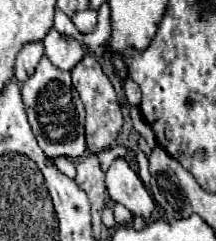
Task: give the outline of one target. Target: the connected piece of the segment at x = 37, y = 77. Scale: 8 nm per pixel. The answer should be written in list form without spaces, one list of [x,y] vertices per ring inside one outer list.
[[[45,56],[35,68],[33,76],[29,76],[21,86],[21,96],[25,102],[25,110],[29,116],[29,124],[37,138],[39,148],[49,158],[79,158],[85,154],[85,110],[77,90],[71,84],[69,72],[55,68]]]

